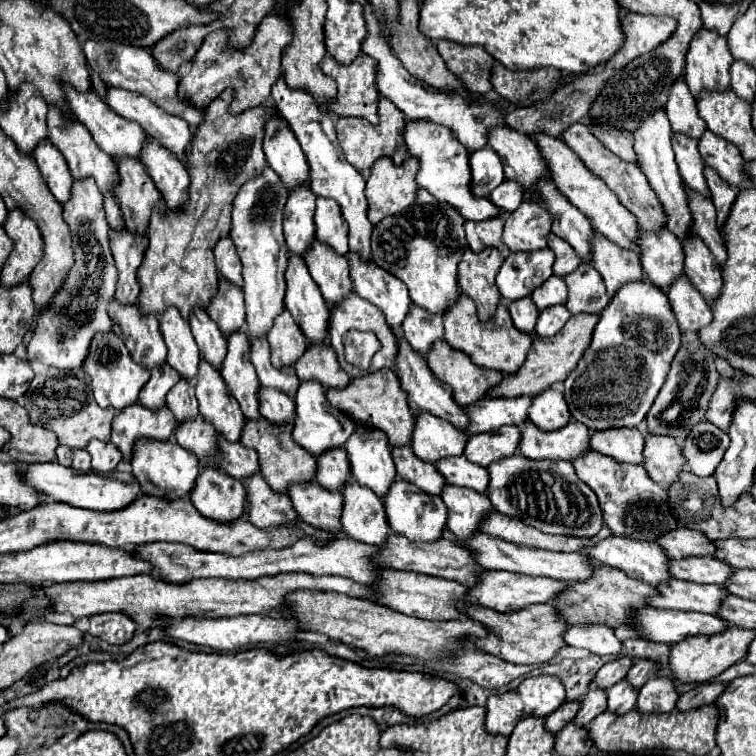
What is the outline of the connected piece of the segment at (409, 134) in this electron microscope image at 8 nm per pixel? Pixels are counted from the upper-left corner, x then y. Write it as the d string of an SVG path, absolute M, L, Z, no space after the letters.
M407 120L403 136L405 136L409 152L421 162L421 168L417 174L417 184L421 188L429 190L435 198L441 198L443 202L449 202L451 206L455 206L465 220L487 220L501 212L489 202L489 198L475 198L473 194L469 194L469 182L471 182L469 166L467 166L469 152L455 138L451 138L451 132L445 126L435 126L433 122Z

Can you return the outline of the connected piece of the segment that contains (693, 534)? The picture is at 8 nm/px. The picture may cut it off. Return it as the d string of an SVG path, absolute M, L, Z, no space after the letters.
M689 528L673 530L667 538L659 538L659 544L673 560L683 560L689 556L715 556L717 552L715 540L709 540L703 532Z

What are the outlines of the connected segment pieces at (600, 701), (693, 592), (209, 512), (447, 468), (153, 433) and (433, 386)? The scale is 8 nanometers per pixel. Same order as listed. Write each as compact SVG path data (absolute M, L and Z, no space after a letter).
M589 690L585 700L581 702L581 710L575 716L575 724L577 726L587 726L593 718L603 714L607 710L605 698L607 698L607 694L603 690Z
M673 578L667 586L657 588L659 596L649 600L649 606L663 610L685 610L685 612L705 612L717 614L729 592L719 584L695 584Z
M201 470L191 502L205 518L229 524L243 518L247 490L241 482L227 478L227 474L219 470Z
M465 456L437 462L437 470L453 486L465 486L465 488L471 488L475 492L487 494L487 486L489 486L487 468L469 462Z
M129 406L119 412L113 422L111 442L123 454L123 460L131 460L133 448L137 440L157 440L167 442L171 432L175 430L175 422L171 422L171 414L167 414L167 406L155 414L155 410L143 410L143 406Z
M399 342L401 350L399 350L399 362L397 362L397 374L401 380L401 388L407 392L409 396L409 408L413 414L421 414L421 412L429 412L435 414L437 418L443 418L447 422L451 422L455 428L465 430L469 424L469 416L467 412L453 400L451 388L443 386L443 382L439 382L439 378L435 378L435 374L431 374L431 368L427 366L425 358L419 358L419 354L415 354L415 350L411 350L407 346L407 342Z

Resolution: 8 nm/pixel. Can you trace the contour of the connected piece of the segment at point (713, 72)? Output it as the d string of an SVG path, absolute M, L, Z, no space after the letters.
M701 28L689 44L685 60L685 82L695 100L703 90L729 90L729 68L733 64L727 38Z

